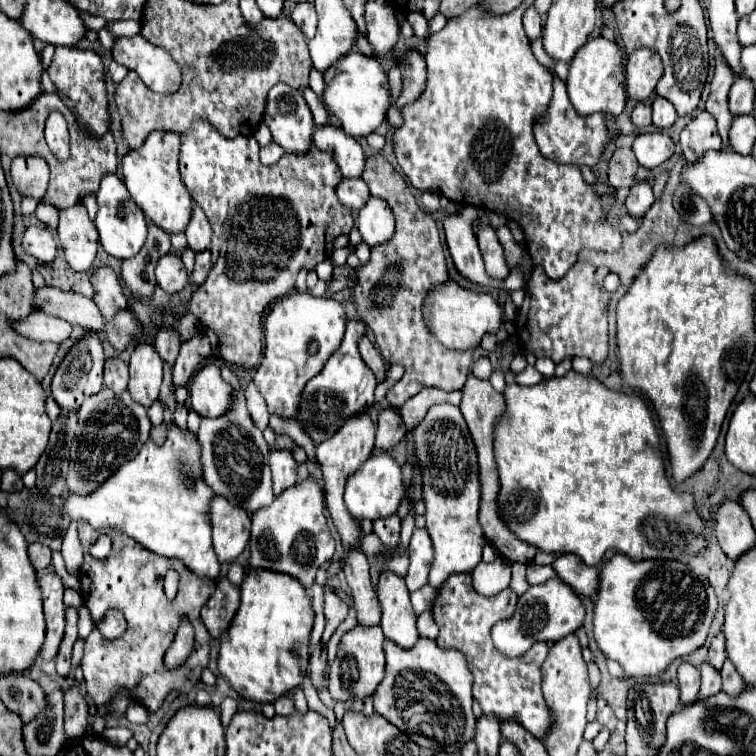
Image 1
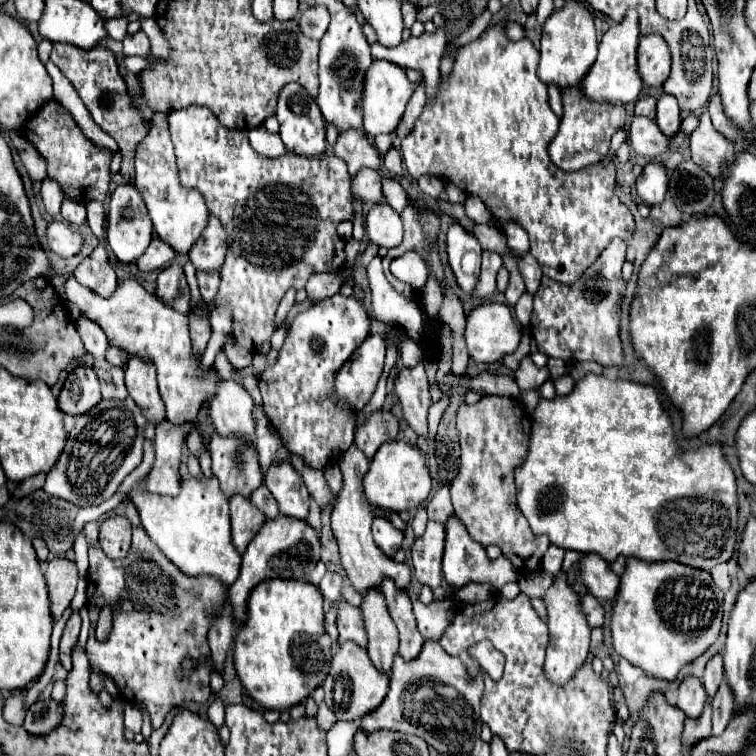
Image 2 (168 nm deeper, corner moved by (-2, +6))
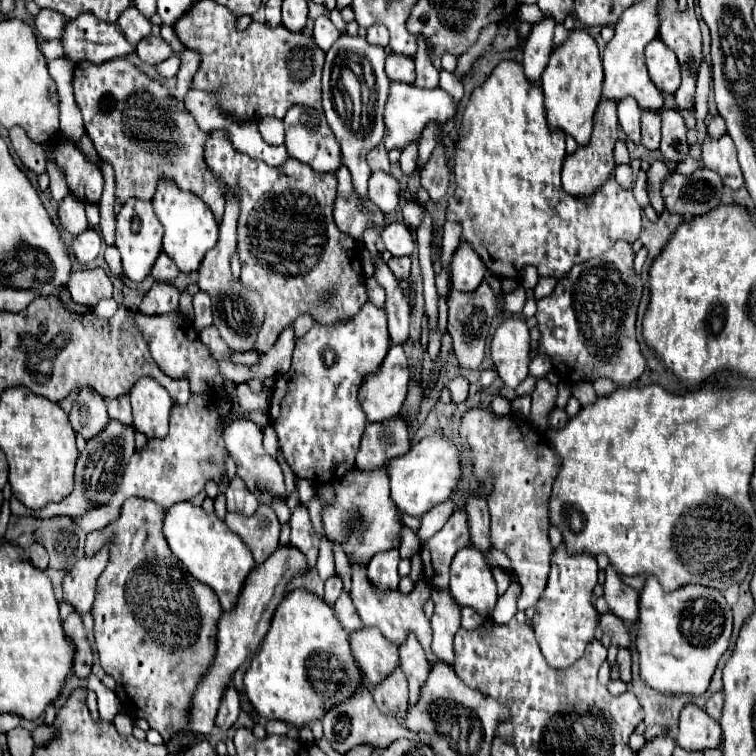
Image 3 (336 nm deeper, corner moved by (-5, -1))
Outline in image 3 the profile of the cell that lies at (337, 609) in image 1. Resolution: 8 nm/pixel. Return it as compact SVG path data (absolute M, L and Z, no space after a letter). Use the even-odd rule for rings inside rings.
M361 629L349 635L351 651L365 671L371 687L379 685L387 675L399 669L399 645L385 639L377 629Z

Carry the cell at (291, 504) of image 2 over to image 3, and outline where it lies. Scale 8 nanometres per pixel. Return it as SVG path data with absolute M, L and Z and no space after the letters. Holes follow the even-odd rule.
M305 505L293 511L289 527L291 527L291 545L305 555L307 567L313 569L317 563L317 555L319 555L319 537L315 535L315 529L311 525Z

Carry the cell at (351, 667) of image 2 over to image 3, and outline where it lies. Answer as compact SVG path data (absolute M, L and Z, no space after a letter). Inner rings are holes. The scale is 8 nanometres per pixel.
M365 685L359 687L359 691L351 699L347 699L345 703L341 703L341 705L333 707L329 713L325 713L321 723L323 723L325 739L341 755L347 755L351 749L361 747L361 745L383 749L383 747L389 747L395 739L401 739L401 737L407 738L414 743L429 745L429 743L420 739L415 733L399 727L395 719L381 715L381 711L375 707L375 701L373 701L373 697L371 697L371 693L369 693L369 689Z

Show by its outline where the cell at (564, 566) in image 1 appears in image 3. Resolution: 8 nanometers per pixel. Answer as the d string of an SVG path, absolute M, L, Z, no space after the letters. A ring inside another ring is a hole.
M611 565L607 567L603 591L605 591L603 595L609 603L611 613L615 613L617 617L621 617L623 621L629 621L629 623L639 621L639 591L625 585Z

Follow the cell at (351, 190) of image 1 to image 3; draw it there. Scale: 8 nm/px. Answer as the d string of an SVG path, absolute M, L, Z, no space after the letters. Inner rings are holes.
M373 171L369 179L369 199L383 213L391 213L399 203L399 181L389 173Z

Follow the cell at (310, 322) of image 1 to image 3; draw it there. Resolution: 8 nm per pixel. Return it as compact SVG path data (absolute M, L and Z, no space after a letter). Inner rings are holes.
M365 303L361 307L361 311L347 323L335 323L333 327L325 327L325 325L319 325L315 323L295 345L295 351L293 351L293 363L291 363L291 369L289 373L277 377L275 381L275 387L273 387L273 397L271 397L271 407L269 407L269 419L271 419L271 427L277 431L279 435L279 441L281 441L281 453L285 457L285 461L289 463L289 467L293 469L293 473L297 477L303 477L303 479L309 479L311 483L315 485L327 485L327 483L335 483L339 481L347 471L351 471L355 467L355 453L359 449L359 441L363 437L363 427L365 427L365 413L361 409L361 403L359 403L359 387L363 385L363 379L367 379L369 375L373 375L373 371L377 371L381 365L383 365L383 357L387 357L387 351L389 351L389 331L387 331L387 315L385 315L385 309L381 307L375 307L373 303Z

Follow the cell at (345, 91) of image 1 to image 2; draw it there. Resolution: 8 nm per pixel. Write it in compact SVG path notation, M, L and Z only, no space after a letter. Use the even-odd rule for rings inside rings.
M374 60L364 74L364 92L360 96L360 112L364 114L364 130L368 136L390 134L400 124L406 102L410 100L416 84L408 82L404 70L388 60Z

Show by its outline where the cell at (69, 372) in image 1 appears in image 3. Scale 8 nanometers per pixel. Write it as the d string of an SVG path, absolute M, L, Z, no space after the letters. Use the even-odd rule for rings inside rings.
M87 387L81 389L79 395L77 395L77 401L73 403L73 409L71 409L69 419L71 419L73 429L83 439L93 439L109 423L105 399L99 397L95 391L87 389Z

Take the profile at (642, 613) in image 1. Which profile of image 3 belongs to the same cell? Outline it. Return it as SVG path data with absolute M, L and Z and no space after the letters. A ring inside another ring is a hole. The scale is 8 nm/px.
M647 577L639 601L637 651L641 679L669 695L703 695L721 655L729 649L733 615L725 597L717 589L687 585L677 591L663 591L655 577Z

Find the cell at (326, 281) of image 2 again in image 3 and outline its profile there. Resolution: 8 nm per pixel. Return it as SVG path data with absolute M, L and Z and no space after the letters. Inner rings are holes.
M299 315L299 317L297 317L297 321L295 321L295 325L293 325L295 341L297 341L303 333L307 333L311 327L313 327L313 319L311 319L309 315Z

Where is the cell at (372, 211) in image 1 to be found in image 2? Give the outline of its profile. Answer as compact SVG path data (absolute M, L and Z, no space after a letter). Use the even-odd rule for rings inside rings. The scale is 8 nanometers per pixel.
M376 204L366 216L366 234L370 242L396 248L402 242L402 220L400 214L388 204Z

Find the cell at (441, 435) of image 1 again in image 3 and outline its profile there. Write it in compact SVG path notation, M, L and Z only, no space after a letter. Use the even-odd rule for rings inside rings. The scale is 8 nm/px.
M465 547L457 553L451 565L451 595L461 607L473 607L489 617L495 601L495 579L485 557L475 547Z

